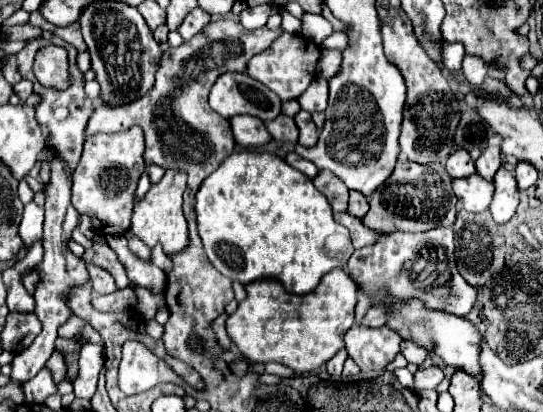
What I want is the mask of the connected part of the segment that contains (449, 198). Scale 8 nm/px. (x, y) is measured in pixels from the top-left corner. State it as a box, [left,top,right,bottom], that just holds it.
[363,157,455,233]

